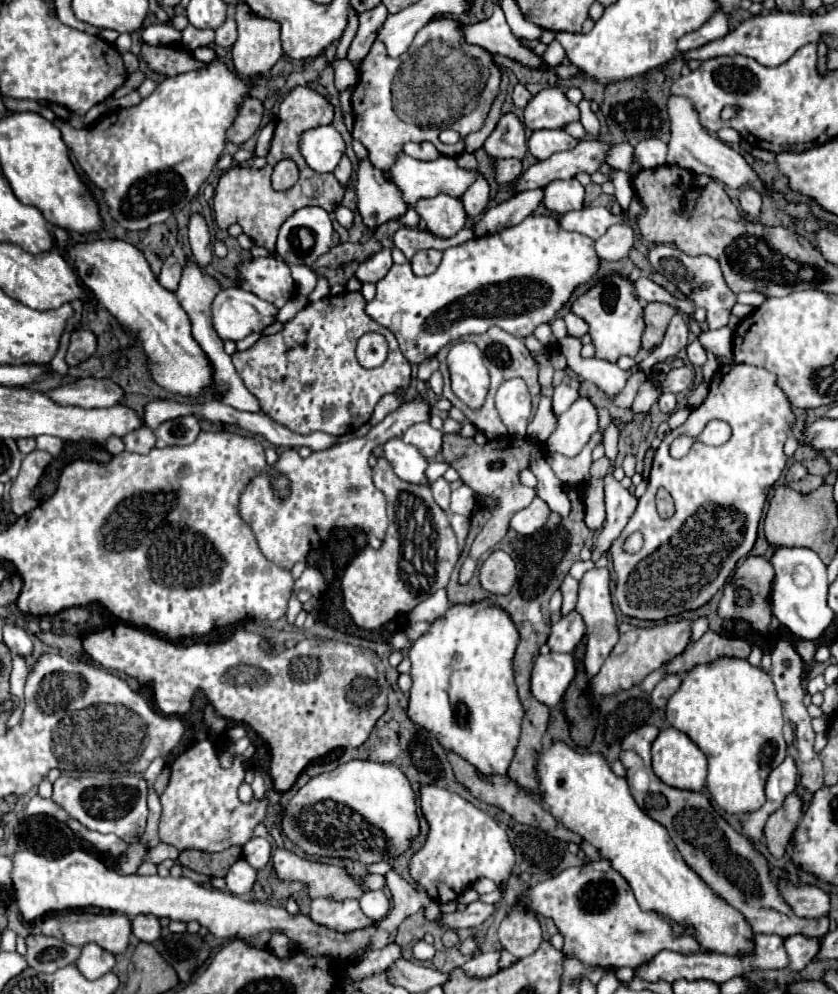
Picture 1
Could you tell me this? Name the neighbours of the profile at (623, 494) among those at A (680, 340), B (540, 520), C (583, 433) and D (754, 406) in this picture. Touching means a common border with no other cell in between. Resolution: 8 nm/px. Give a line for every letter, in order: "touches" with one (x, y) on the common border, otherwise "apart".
A: apart
B: apart
C: apart
D: touches (624, 526)

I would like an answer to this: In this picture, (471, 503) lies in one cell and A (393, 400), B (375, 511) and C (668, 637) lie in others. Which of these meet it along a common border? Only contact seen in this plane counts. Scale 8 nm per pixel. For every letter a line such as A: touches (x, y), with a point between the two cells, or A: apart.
A: apart
B: apart
C: apart

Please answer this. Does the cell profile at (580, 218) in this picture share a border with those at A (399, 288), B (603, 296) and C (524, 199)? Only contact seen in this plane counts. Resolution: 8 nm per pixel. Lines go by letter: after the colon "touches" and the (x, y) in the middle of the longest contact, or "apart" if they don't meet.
A: touches (573, 231)
B: apart
C: apart

